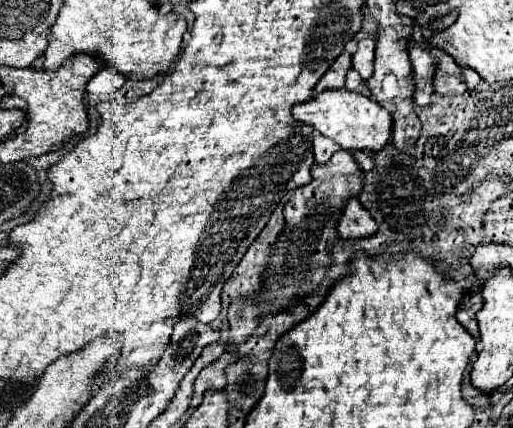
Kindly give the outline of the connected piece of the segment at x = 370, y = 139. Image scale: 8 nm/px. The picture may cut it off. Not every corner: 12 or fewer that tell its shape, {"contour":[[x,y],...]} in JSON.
{"contour":[[346,89],[296,105],[294,117],[348,151],[376,153],[392,115]]}

